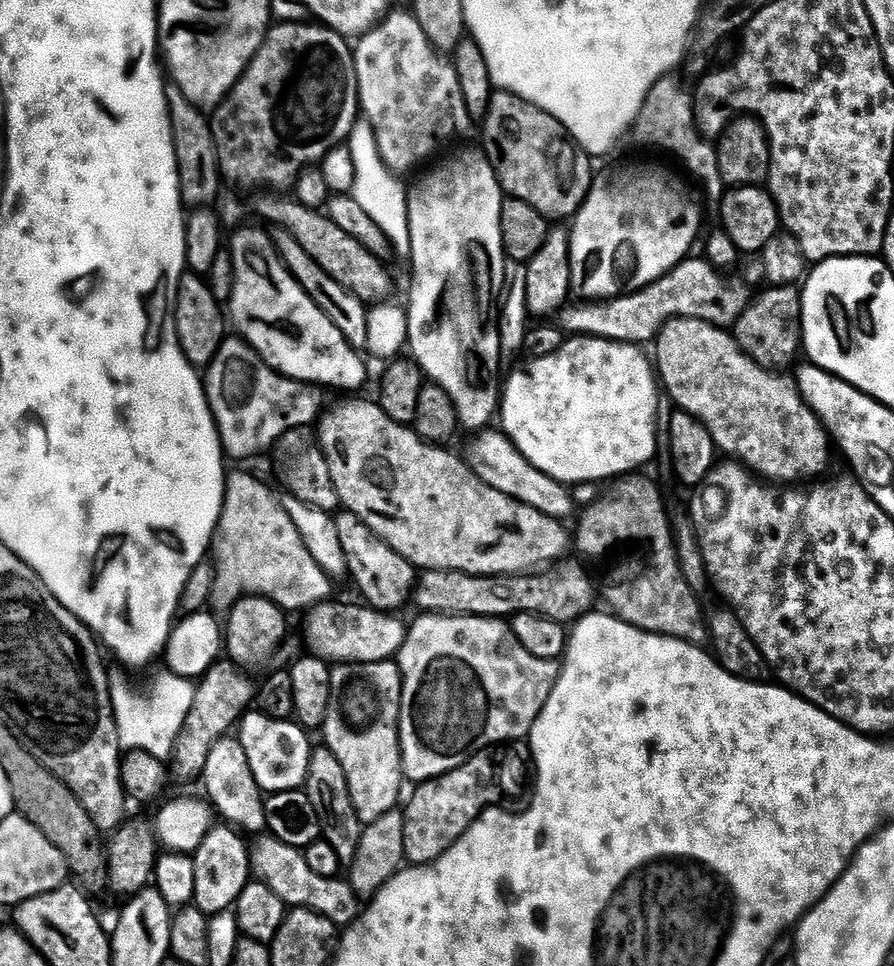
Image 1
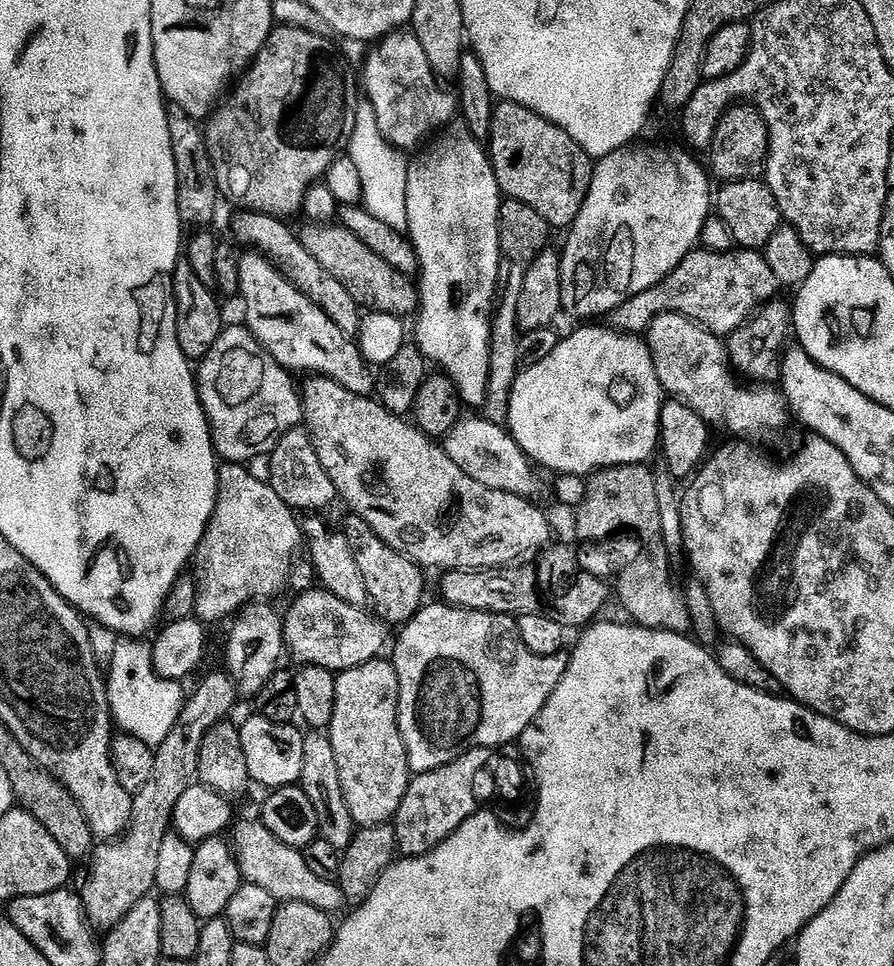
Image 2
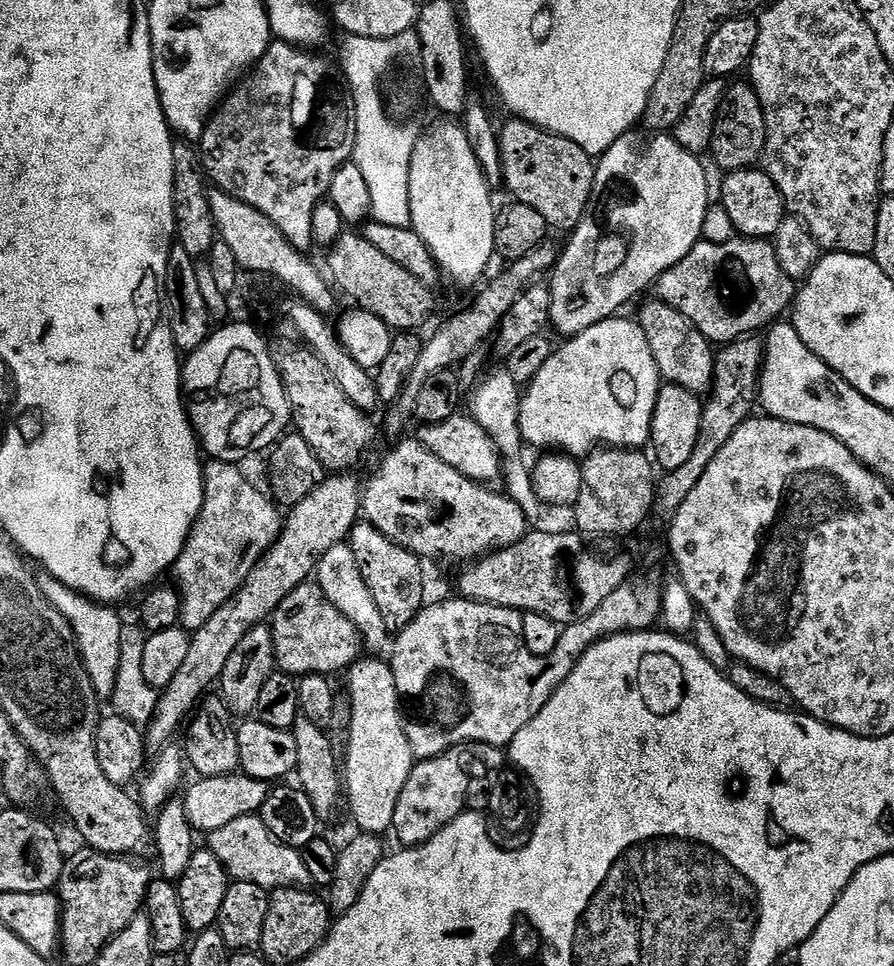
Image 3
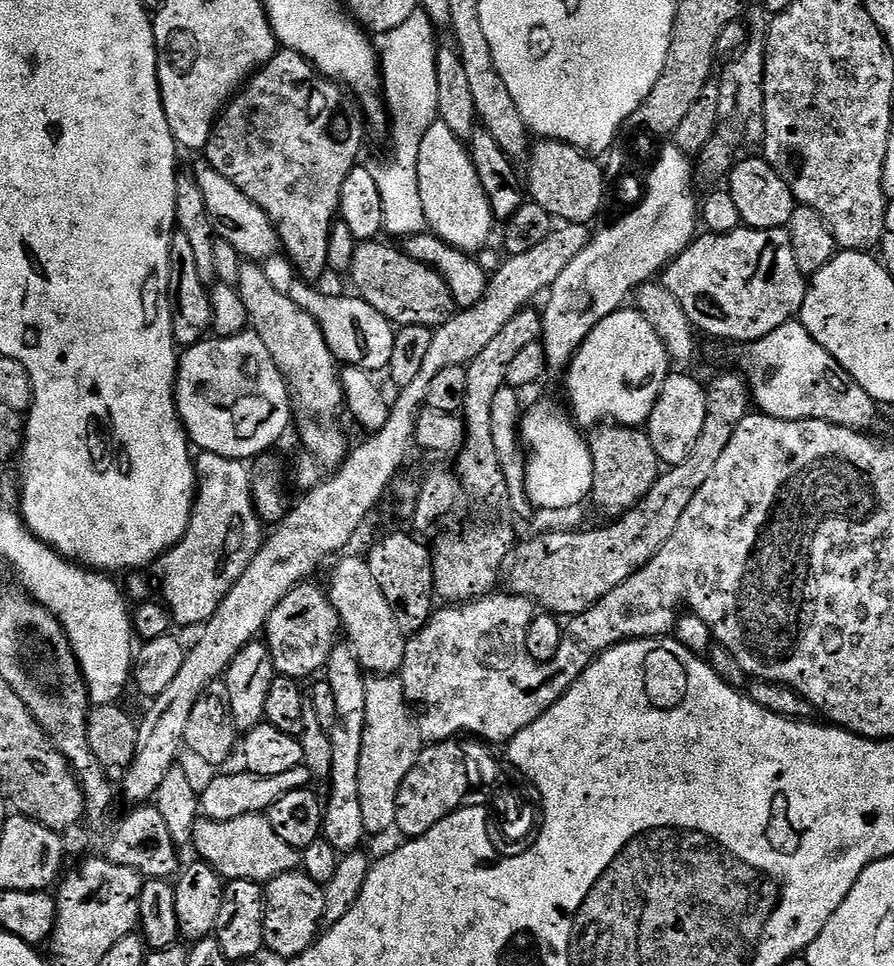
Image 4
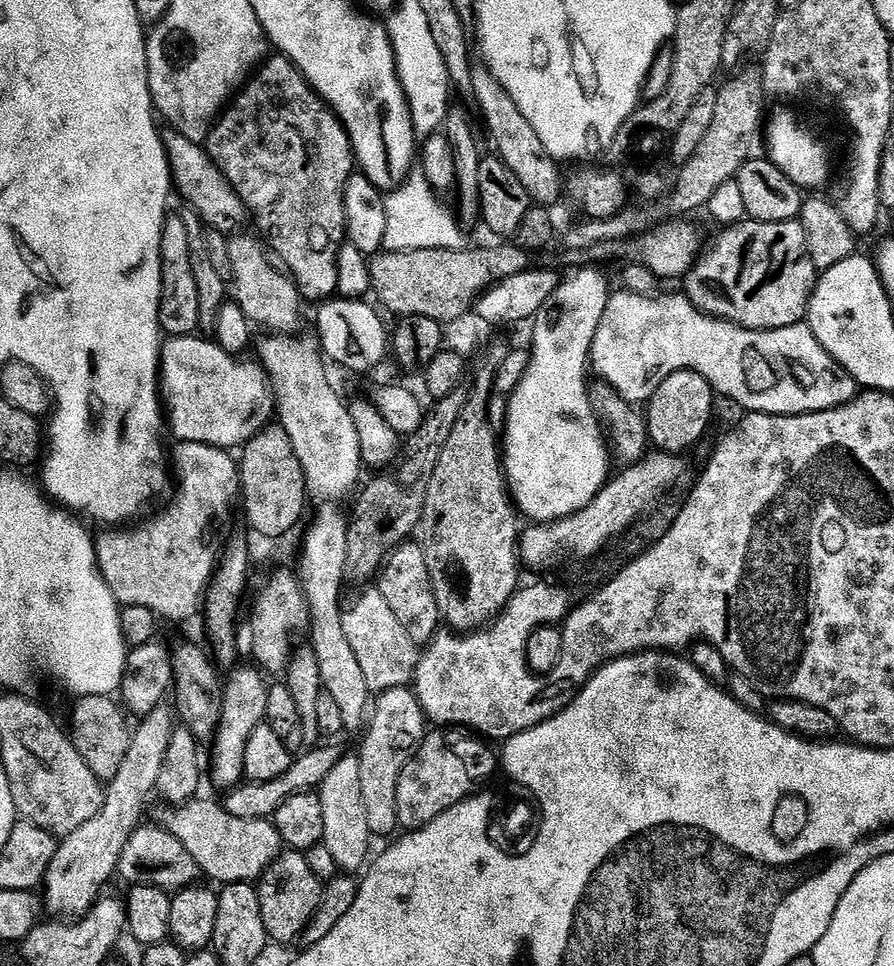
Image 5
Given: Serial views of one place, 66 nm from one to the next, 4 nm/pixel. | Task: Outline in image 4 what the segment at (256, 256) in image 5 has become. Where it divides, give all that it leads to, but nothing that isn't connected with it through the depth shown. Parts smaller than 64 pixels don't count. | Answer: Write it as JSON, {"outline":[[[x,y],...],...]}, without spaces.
{"outline":[[[244,262],[238,274],[238,291],[246,306],[248,323],[251,331],[262,338],[266,350],[270,350],[270,358],[278,366],[288,384],[293,401],[312,418],[328,418],[339,408],[345,407],[344,385],[338,375],[338,361],[335,354],[326,346],[322,330],[318,322],[306,310],[302,310],[290,297],[287,291],[272,285],[272,280],[263,272],[256,262]]]}

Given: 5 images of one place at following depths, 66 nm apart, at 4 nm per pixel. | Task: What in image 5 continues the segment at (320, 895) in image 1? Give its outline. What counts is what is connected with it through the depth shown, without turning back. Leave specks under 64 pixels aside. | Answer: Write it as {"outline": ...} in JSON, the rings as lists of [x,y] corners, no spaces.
{"outline":[[[203,798],[165,809],[159,823],[167,832],[174,834],[174,838],[178,838],[186,850],[190,850],[190,858],[198,862],[201,873],[217,880],[217,885],[259,881],[282,851],[280,835],[271,819],[234,818],[234,814],[225,810],[223,803],[216,801],[215,804]]]}

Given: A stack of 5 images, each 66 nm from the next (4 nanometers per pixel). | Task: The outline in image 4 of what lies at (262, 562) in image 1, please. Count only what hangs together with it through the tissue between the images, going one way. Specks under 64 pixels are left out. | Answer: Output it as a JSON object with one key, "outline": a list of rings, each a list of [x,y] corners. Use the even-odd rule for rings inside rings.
{"outline":[[[200,452],[195,457],[196,501],[192,504],[192,517],[184,537],[173,548],[169,548],[154,565],[156,588],[159,599],[166,605],[173,621],[188,628],[191,624],[203,626],[218,610],[219,604],[242,577],[243,572],[258,554],[266,539],[266,528],[252,501],[252,477],[245,461],[222,458],[222,454]],[[236,548],[236,568],[220,568],[232,556]]]}

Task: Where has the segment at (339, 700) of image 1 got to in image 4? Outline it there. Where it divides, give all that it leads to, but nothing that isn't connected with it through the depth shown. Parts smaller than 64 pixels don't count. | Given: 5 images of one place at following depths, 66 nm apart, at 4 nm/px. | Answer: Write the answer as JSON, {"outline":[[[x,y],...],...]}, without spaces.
{"outline":[[[369,675],[366,679],[366,726],[362,734],[362,758],[358,758],[358,802],[362,802],[362,826],[365,833],[372,835],[373,832],[380,838],[385,835],[384,826],[395,829],[398,790],[402,790],[406,774],[410,774],[414,762],[420,757],[421,747],[422,741],[409,702],[404,697],[402,682],[395,675]]]}

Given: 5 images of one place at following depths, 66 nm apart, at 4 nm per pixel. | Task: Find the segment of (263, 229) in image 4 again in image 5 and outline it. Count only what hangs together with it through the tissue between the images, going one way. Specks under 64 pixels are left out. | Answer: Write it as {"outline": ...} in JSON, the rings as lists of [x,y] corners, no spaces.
{"outline":[[[175,130],[163,133],[164,153],[168,156],[168,169],[172,172],[172,183],[175,191],[184,195],[184,204],[200,215],[201,220],[211,231],[225,234],[236,234],[241,231],[244,223],[249,223],[248,207],[242,198],[230,186],[230,182],[222,174],[222,170],[208,156],[204,144],[195,144]]]}

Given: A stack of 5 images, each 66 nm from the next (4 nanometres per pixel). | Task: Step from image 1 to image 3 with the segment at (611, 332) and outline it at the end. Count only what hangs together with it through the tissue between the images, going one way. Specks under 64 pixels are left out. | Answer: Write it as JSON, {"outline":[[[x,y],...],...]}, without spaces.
{"outline":[[[702,238],[690,250],[690,254],[682,258],[682,262],[663,272],[654,285],[655,299],[674,306],[674,310],[684,315],[716,346],[731,344],[733,340],[742,340],[745,336],[760,334],[760,331],[763,333],[783,317],[780,315],[784,311],[785,315],[793,307],[797,291],[797,281],[788,277],[783,270],[776,253],[776,245],[771,239],[737,238],[719,244]]]}

